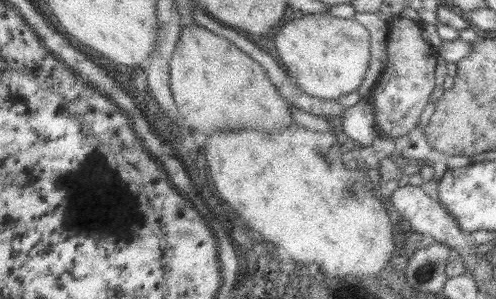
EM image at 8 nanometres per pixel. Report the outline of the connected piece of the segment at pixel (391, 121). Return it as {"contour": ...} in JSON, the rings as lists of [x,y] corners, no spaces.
{"contour":[[[392,17],[388,33],[387,63],[377,85],[369,93],[375,109],[375,121],[380,133],[401,137],[417,122],[435,89],[435,68],[438,50],[422,37],[422,26],[408,18]]]}

